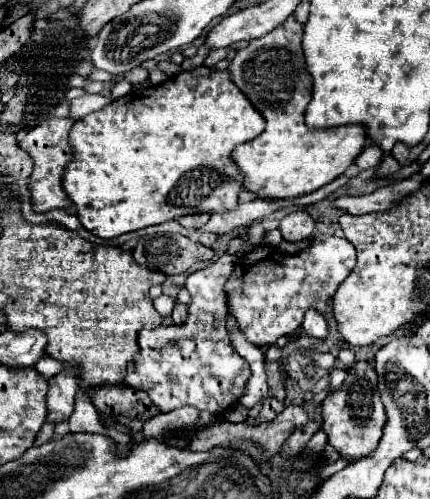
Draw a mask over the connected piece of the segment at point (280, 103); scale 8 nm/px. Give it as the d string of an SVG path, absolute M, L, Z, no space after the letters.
M286 20L266 36L252 40L246 48L236 50L228 72L232 82L242 90L242 94L252 102L252 106L264 116L266 128L260 136L250 142L244 142L232 150L232 160L242 172L242 186L248 192L254 192L258 198L298 198L310 194L324 184L330 184L342 176L356 160L356 156L366 146L366 132L362 126L338 126L330 130L310 130L304 124L304 110L312 98L312 78L304 66L304 54L300 48L302 42L302 24L296 20Z

